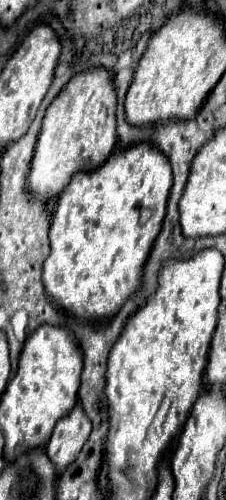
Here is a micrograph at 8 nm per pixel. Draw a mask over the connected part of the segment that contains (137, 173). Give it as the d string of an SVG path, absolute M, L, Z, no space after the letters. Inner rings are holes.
M138 142L124 148L122 152L112 154L100 168L96 168L90 174L76 172L76 176L72 176L70 184L56 202L50 226L50 256L46 258L42 270L46 294L78 318L112 318L140 286L144 262L162 228L170 188L170 160L150 142ZM144 208L152 210L152 216L146 224L140 224L138 218Z

